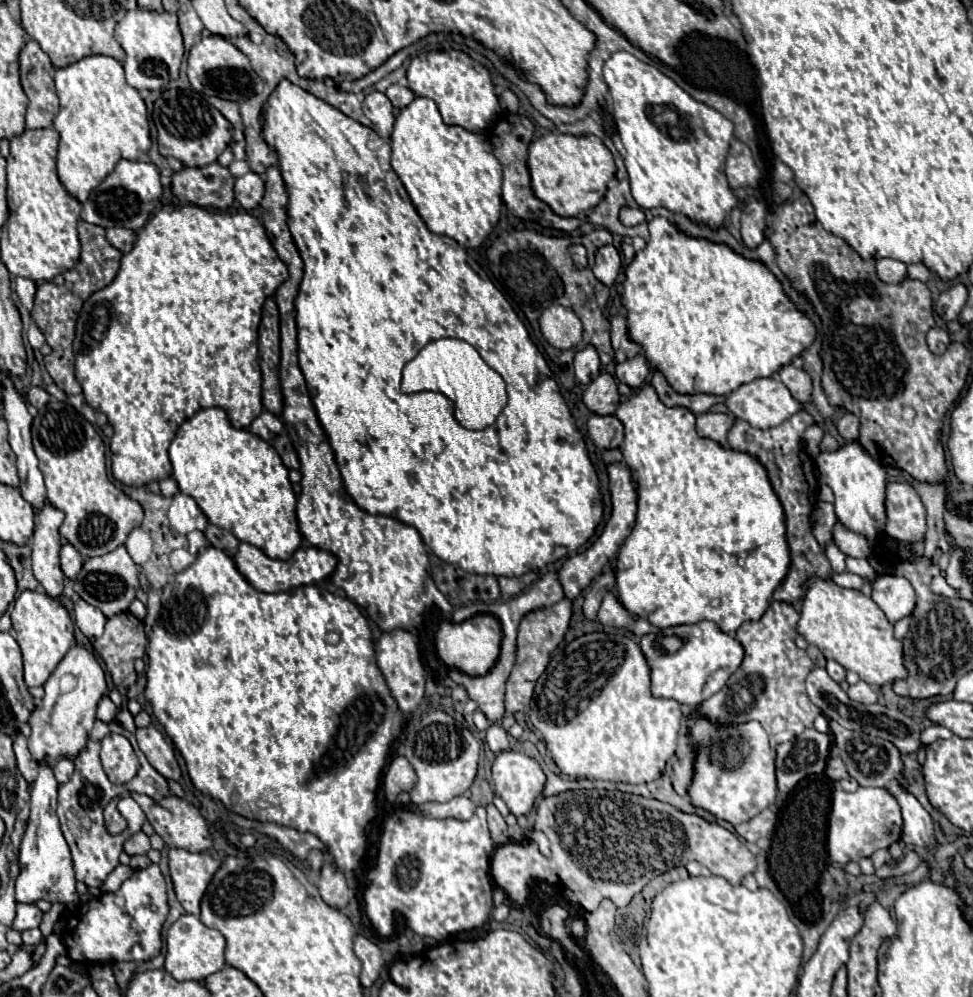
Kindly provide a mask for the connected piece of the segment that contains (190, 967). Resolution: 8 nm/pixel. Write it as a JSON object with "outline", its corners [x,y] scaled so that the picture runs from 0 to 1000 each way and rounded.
{"outline":[[[187,918],[177,926],[171,938],[171,964],[169,972],[183,984],[210,984],[214,978],[230,970],[232,942],[222,932],[212,930],[201,918]]]}

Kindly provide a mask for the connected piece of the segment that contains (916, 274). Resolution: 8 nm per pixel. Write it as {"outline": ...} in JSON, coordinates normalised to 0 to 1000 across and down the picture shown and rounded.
{"outline":[[[941,264],[941,266],[935,266],[935,268],[933,268],[933,276],[931,276],[931,278],[933,278],[933,280],[943,280],[943,282],[952,284],[952,282],[956,280],[956,276],[958,276],[958,274],[956,274],[948,264]]]}

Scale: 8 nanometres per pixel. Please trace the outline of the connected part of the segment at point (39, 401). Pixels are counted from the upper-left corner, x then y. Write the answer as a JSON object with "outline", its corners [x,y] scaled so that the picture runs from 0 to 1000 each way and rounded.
{"outline":[[[31,388],[29,392],[29,402],[37,408],[37,410],[43,410],[47,404],[49,404],[49,394],[43,390],[43,388]]]}

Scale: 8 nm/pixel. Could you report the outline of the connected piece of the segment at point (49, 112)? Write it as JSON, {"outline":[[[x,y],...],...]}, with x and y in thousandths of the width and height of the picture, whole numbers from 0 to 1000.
{"outline":[[[29,41],[21,53],[23,89],[31,99],[27,113],[29,129],[53,127],[53,121],[62,109],[51,71],[53,71],[51,57],[41,49],[37,41]]]}

